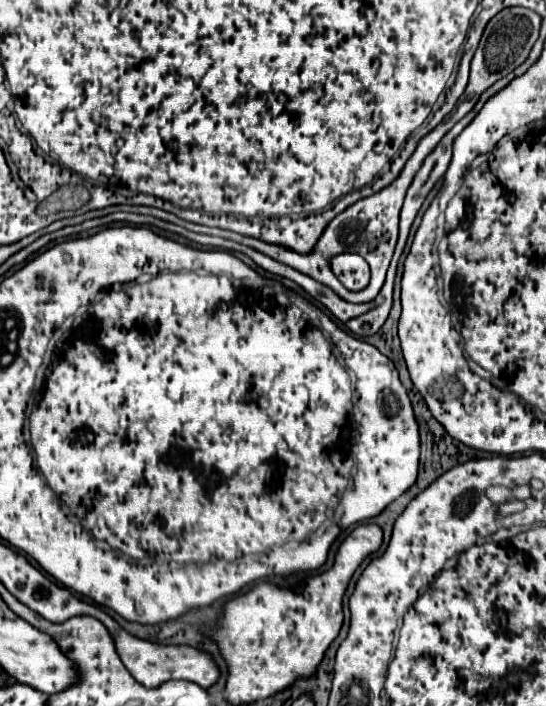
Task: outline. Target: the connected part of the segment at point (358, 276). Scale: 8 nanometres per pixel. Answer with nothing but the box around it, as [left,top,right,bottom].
[331,257,369,291]

